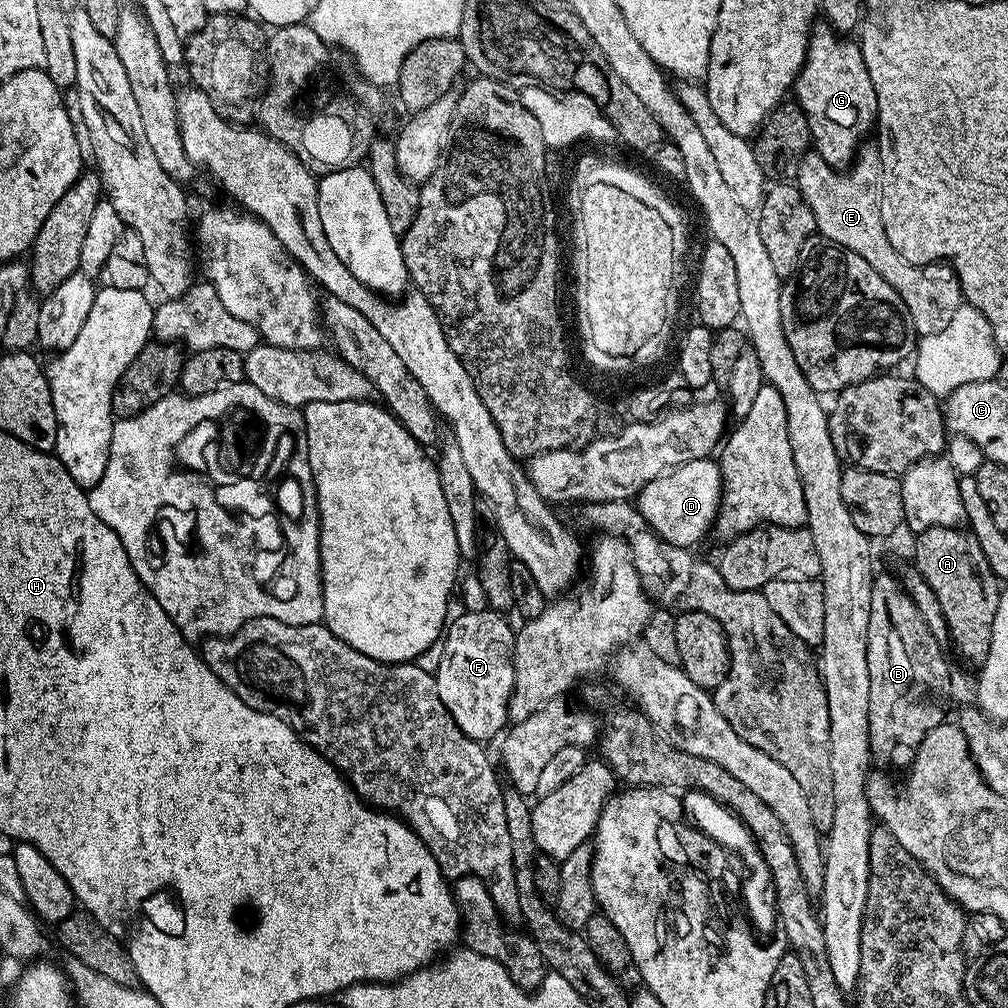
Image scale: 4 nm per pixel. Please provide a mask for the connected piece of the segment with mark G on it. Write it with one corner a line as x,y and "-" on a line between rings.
831,27
818,28
808,37
808,54
804,58
804,67
796,76
794,100
808,120
815,155
838,170
842,164
847,165
853,159
861,145
860,138
873,129
878,98
874,94
874,82
870,82
870,70
866,70
859,43
855,39
841,38

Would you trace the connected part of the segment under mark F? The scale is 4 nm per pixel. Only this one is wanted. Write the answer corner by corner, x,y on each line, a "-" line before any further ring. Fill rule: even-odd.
495,610
480,613
464,611
460,618
451,621
446,628
441,664
435,672
438,694
443,695
454,713
454,722
471,740
488,742
491,736
499,737
509,723
508,703
514,690
512,651
516,645
516,632
504,620
507,619

